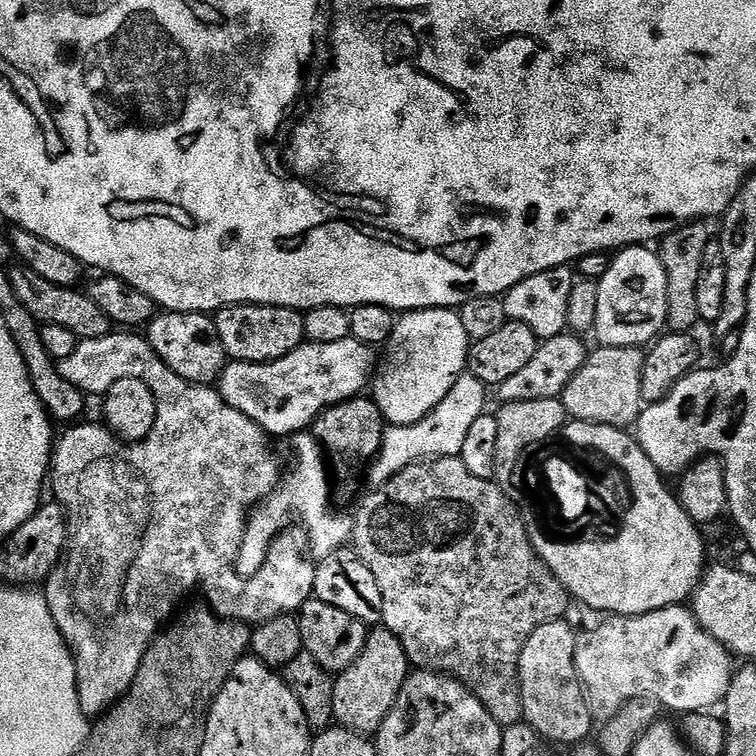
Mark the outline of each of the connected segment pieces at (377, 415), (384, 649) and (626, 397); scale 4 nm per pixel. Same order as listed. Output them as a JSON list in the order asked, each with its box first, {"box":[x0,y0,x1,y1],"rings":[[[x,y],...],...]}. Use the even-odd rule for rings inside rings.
[{"box":[310,394,386,480],"rings":[[[361,394],[333,408],[327,408],[310,432],[315,436],[317,444],[329,457],[336,459],[336,472],[342,479],[348,480],[355,474],[356,468],[352,464],[364,464],[375,460],[384,441],[386,421],[378,406],[367,395]]]},{"box":[332,626,409,732],"rings":[[[383,626],[373,627],[366,638],[366,646],[362,646],[362,654],[358,654],[356,661],[345,672],[335,677],[332,685],[333,721],[351,732],[379,732],[409,675],[408,655],[395,634]]]},{"box":[563,347,645,429],"rings":[[[597,347],[589,355],[587,362],[574,374],[563,394],[564,408],[573,420],[585,420],[595,424],[605,424],[615,428],[627,429],[640,419],[642,411],[642,366],[645,353],[640,348]]]}]

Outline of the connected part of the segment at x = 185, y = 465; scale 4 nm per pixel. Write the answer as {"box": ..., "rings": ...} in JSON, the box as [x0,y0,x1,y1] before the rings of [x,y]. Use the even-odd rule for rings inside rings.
{"box":[42,330,316,718],"rings":[[[116,330],[107,336],[94,338],[93,340],[80,340],[76,345],[74,354],[70,354],[70,358],[59,361],[58,370],[62,374],[62,378],[66,378],[66,382],[70,382],[74,387],[81,390],[89,390],[88,388],[107,390],[110,386],[114,386],[114,382],[118,382],[122,378],[138,378],[142,382],[146,382],[146,386],[150,386],[150,390],[156,399],[154,430],[150,430],[150,434],[145,440],[141,440],[138,443],[125,442],[119,437],[112,435],[107,429],[101,428],[99,423],[96,425],[80,422],[75,426],[69,427],[65,431],[69,432],[61,440],[59,437],[55,441],[52,454],[50,492],[52,488],[53,494],[56,495],[53,496],[55,503],[64,507],[64,514],[68,521],[68,534],[64,553],[61,554],[55,570],[49,574],[42,591],[48,597],[50,614],[58,626],[58,630],[64,636],[64,641],[68,644],[72,655],[76,657],[76,689],[78,690],[78,698],[80,699],[82,710],[85,716],[96,718],[107,712],[117,700],[121,700],[127,694],[128,688],[134,682],[134,674],[138,674],[138,666],[146,654],[148,645],[156,639],[162,625],[171,621],[177,615],[178,609],[181,607],[179,604],[195,588],[204,588],[205,594],[208,595],[209,601],[207,600],[207,603],[217,616],[226,620],[235,620],[249,626],[255,626],[268,620],[273,620],[276,617],[297,613],[305,602],[313,597],[316,567],[313,561],[310,562],[304,556],[304,550],[299,540],[290,534],[291,532],[282,532],[271,544],[271,548],[267,552],[266,562],[256,575],[249,577],[236,575],[236,555],[241,550],[247,519],[253,506],[266,499],[280,485],[282,464],[280,468],[280,460],[276,457],[275,450],[272,449],[273,441],[268,433],[264,429],[259,428],[250,418],[246,418],[246,414],[242,414],[224,403],[223,398],[215,387],[191,384],[190,381],[182,379],[178,374],[174,374],[174,370],[170,370],[170,366],[166,366],[166,362],[162,362],[160,355],[149,346],[147,339],[143,335],[133,334],[128,330]],[[155,483],[164,487],[164,493],[161,496],[158,496]]]}

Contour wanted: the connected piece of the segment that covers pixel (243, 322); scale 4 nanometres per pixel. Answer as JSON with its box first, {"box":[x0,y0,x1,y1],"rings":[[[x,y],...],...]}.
{"box":[214,304,305,364],"rings":[[[233,304],[230,308],[220,309],[215,313],[214,319],[225,354],[241,364],[269,364],[305,343],[304,317],[294,308],[279,308],[273,304]]]}

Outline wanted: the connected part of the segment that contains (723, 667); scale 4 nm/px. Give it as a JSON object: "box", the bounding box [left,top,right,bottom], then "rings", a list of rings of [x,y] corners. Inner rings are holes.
{"box":[576,607,734,722],"rings":[[[687,607],[663,608],[641,616],[609,615],[605,624],[597,626],[593,632],[581,631],[576,638],[576,673],[584,688],[584,698],[592,719],[603,722],[614,718],[627,700],[635,696],[649,696],[659,702],[661,709],[679,714],[708,712],[715,706],[723,705],[726,690],[730,690],[734,671],[733,653],[722,647],[714,637],[701,628],[696,617]]]}

